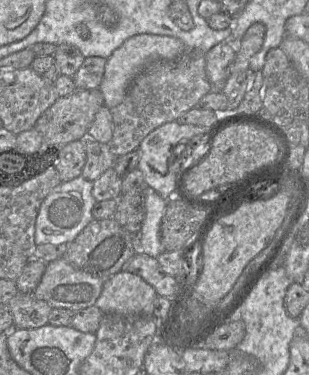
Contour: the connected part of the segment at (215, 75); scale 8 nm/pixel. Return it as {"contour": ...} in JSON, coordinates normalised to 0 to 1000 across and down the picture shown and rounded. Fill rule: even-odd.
{"contour":[[[738,109],[706,115],[660,144],[663,192],[689,243],[718,243],[761,144]]]}

